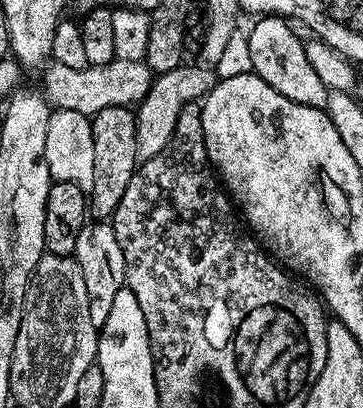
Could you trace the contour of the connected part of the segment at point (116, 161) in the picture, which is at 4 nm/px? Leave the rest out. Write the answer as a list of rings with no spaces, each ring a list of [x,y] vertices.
[[[131,107],[101,109],[91,119],[93,129],[93,189],[89,192],[89,211],[96,220],[107,221],[114,216],[125,189],[137,174],[137,125]]]

